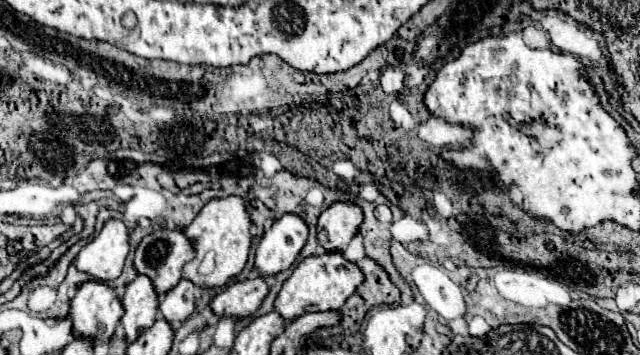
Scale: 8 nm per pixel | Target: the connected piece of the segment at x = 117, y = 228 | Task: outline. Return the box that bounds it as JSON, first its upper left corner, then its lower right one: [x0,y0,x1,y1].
[76,219,128,283]

